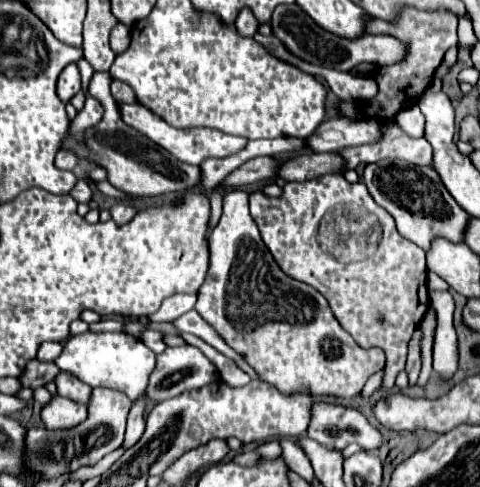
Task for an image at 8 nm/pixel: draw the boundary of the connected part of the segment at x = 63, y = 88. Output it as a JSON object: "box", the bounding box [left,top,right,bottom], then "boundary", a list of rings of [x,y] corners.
{"box":[58,63,80,103],"boundary":[[[70,63],[68,67],[64,67],[60,79],[58,79],[58,97],[68,103],[76,93],[80,91],[80,73],[76,63]]]}

